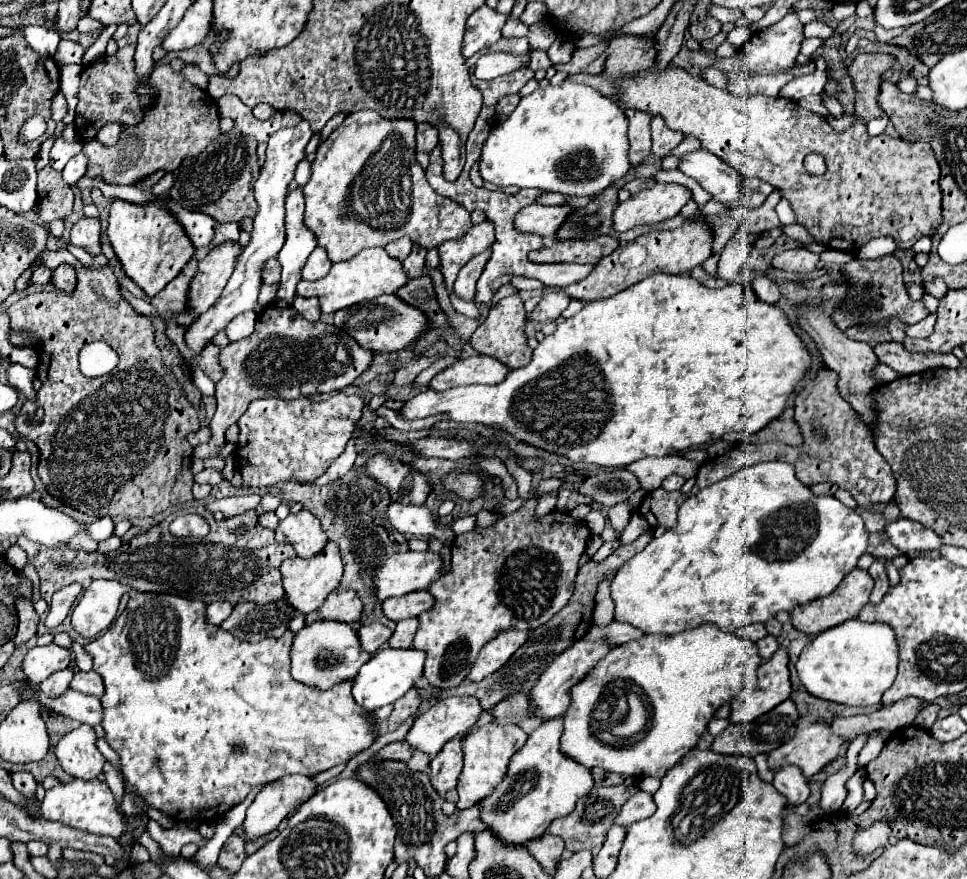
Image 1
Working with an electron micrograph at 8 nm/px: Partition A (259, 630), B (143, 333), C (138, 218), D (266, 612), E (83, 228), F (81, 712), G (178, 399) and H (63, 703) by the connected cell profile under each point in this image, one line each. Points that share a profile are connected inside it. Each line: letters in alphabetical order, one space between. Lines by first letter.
A D
B G
C
E
F H

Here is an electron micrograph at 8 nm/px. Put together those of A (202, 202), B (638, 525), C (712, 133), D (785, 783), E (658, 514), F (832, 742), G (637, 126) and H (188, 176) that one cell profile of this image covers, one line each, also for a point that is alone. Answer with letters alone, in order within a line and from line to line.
A H
B
C
D
E
F
G

